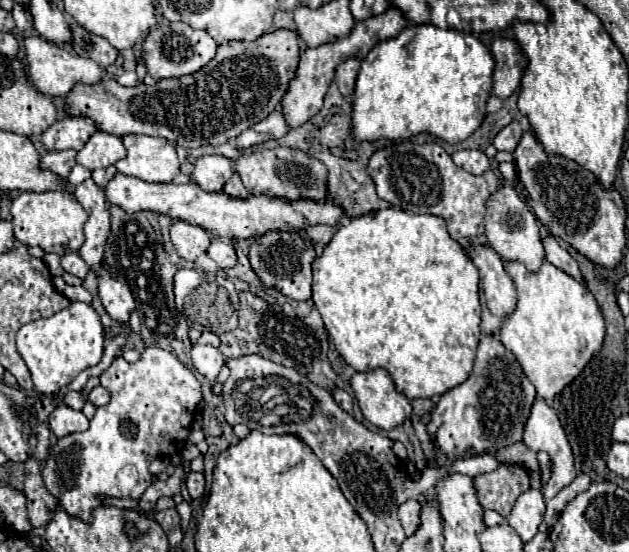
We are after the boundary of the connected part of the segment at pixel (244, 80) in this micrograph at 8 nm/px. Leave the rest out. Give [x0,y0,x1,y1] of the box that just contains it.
[65,28,301,148]

